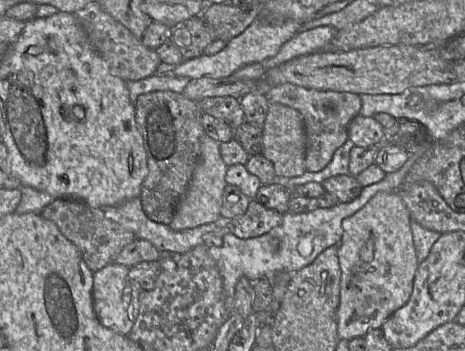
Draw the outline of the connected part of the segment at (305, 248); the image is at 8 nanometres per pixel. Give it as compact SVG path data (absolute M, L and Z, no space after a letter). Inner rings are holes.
M416 151L410 153L407 161L396 172L386 174L378 183L362 188L360 195L348 203L338 203L331 208L318 208L307 213L295 214L290 211L283 215L282 223L268 233L258 237L242 239L232 233L225 234L223 244L219 247L209 247L208 253L216 262L223 280L225 304L234 312L235 287L241 277L247 277L252 282L260 278L273 278L279 271L297 272L312 263L315 258L328 247L338 245L343 234L342 221L360 210L378 192L393 192L400 189L400 184L415 162L425 153ZM270 238L280 240L279 249L276 252L265 250L264 244Z

